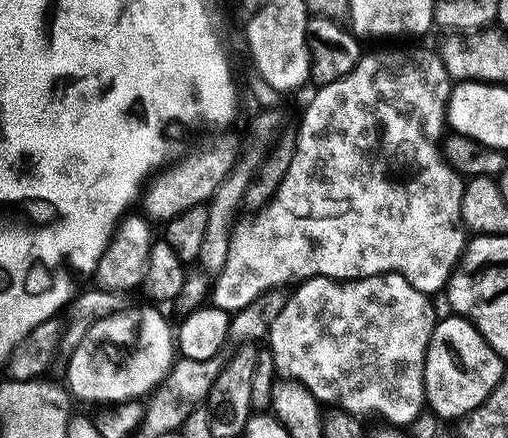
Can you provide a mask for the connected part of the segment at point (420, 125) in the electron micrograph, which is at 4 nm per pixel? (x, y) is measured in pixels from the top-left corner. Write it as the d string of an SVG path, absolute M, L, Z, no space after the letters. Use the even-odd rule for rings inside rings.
M398 47L395 51L369 51L363 54L357 65L340 81L321 84L318 92L310 99L306 112L302 115L302 128L294 139L294 156L292 165L288 165L288 173L284 173L284 181L280 181L280 189L276 189L270 203L259 211L250 224L239 222L234 234L230 236L228 261L222 271L216 275L216 294L213 296L213 306L231 313L244 309L261 295L277 292L285 283L297 285L308 279L363 279L373 275L383 275L391 271L402 275L408 282L420 289L424 294L433 296L434 291L441 292L450 281L450 275L458 266L463 251L466 250L468 232L462 226L460 213L460 197L464 186L463 176L453 171L442 155L441 146L434 143L433 135L446 123L446 102L450 99L452 80L446 72L446 66L437 50L429 51L426 47Z

